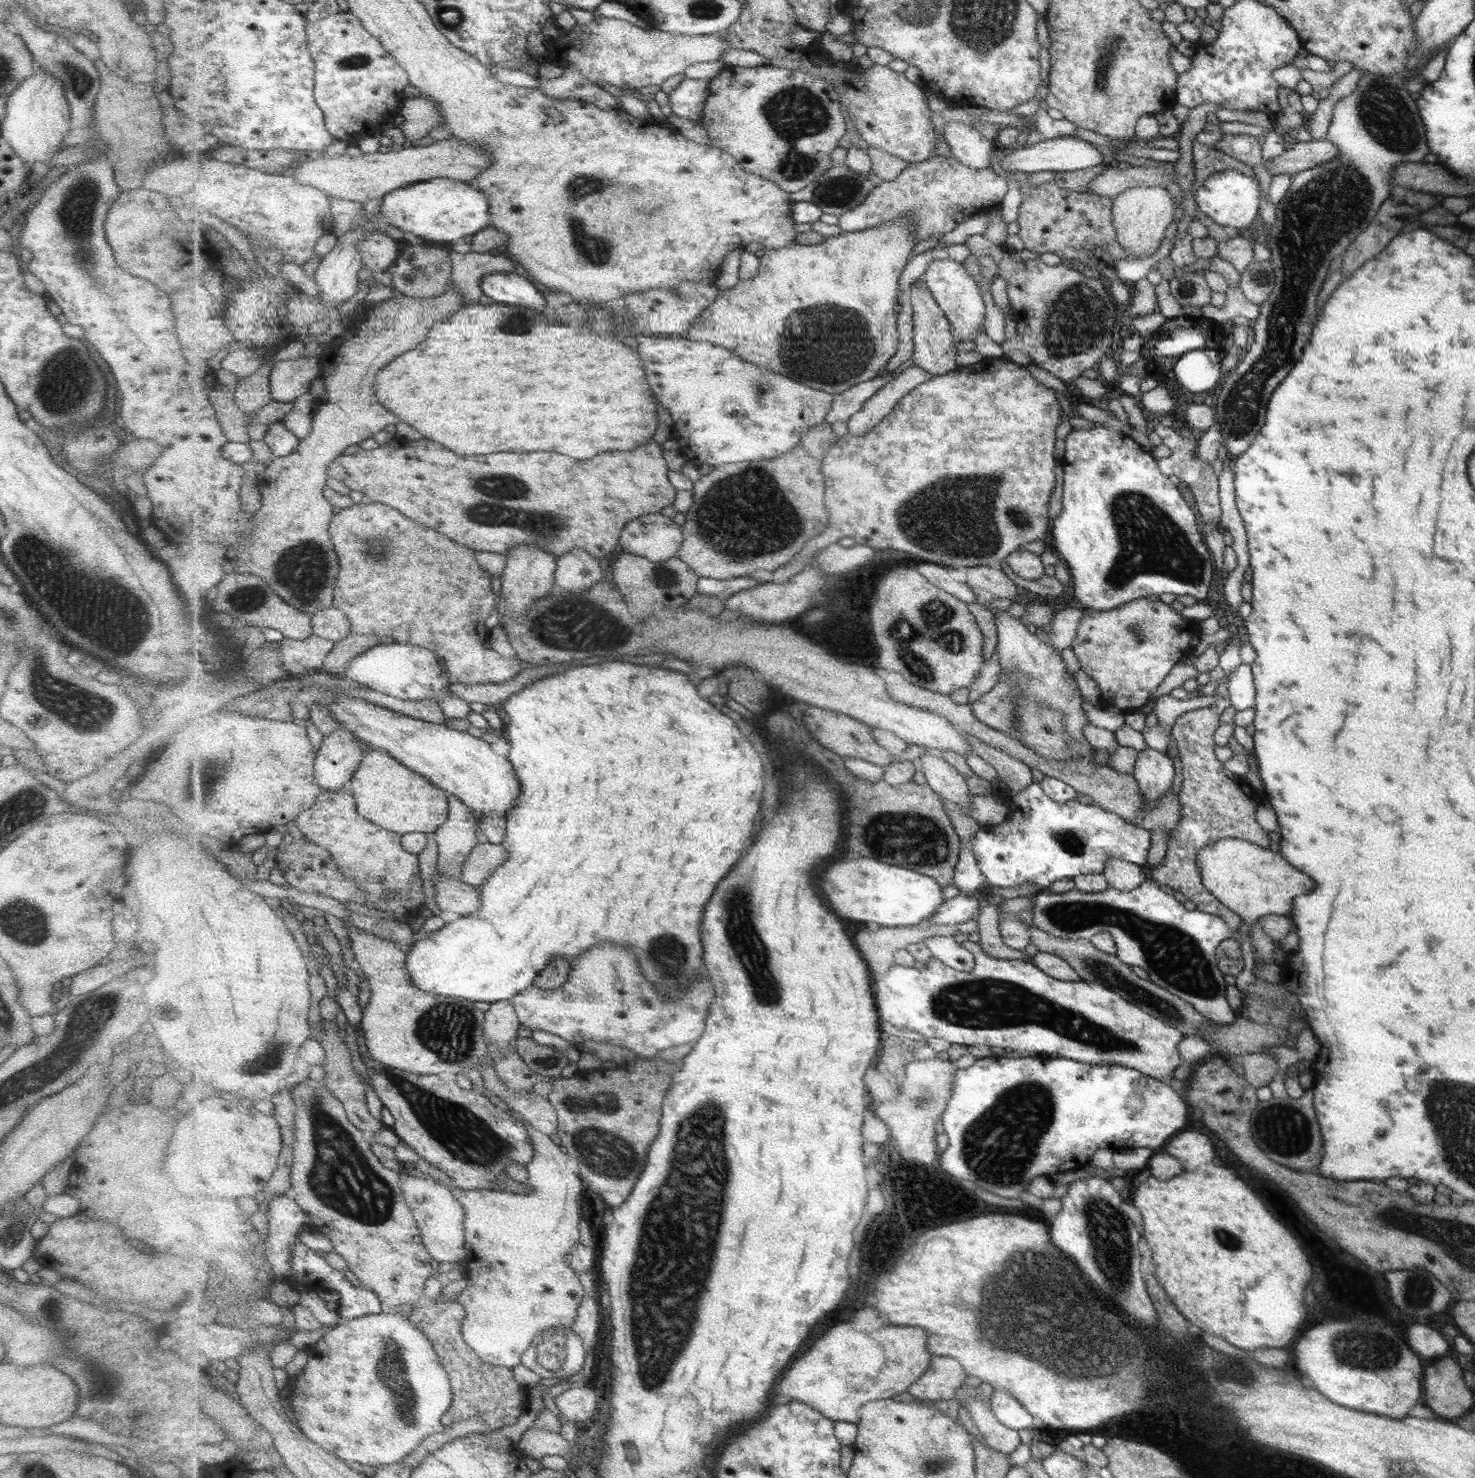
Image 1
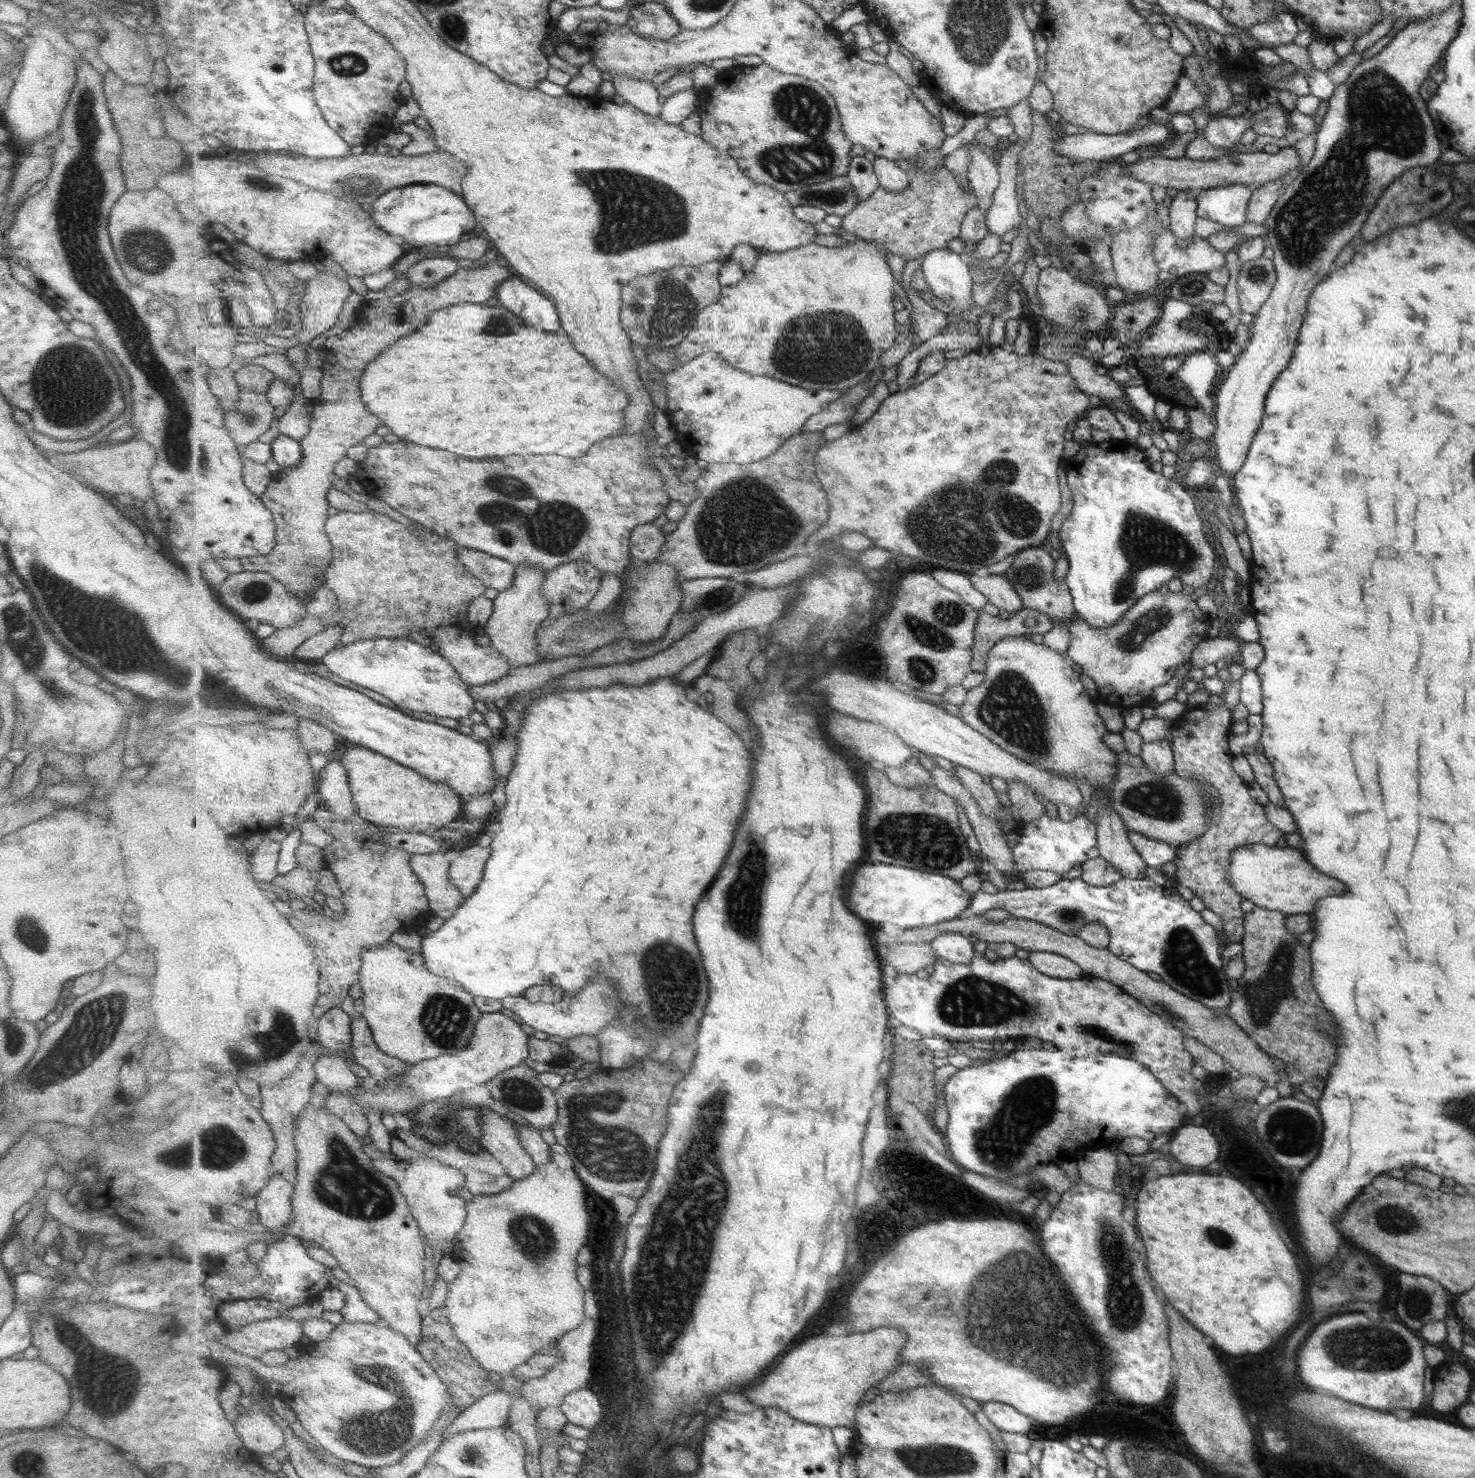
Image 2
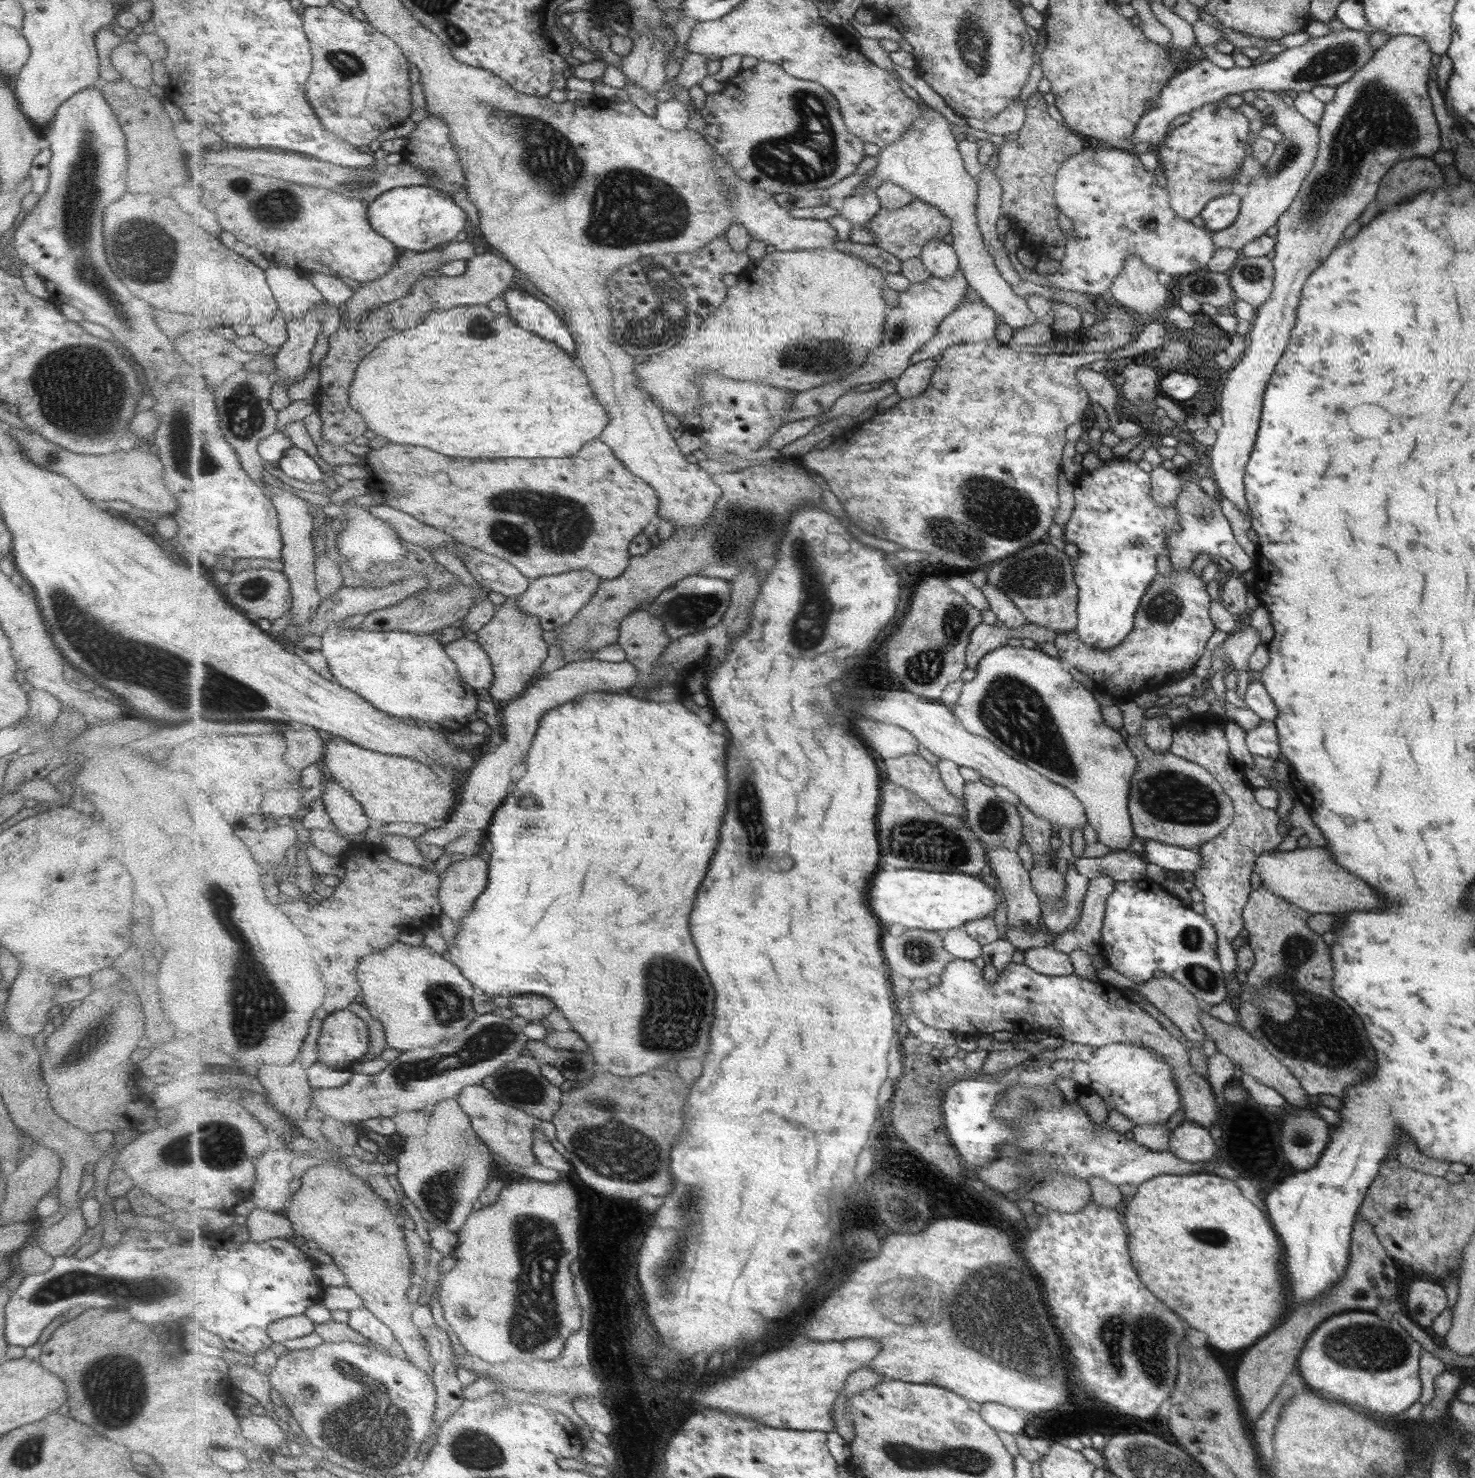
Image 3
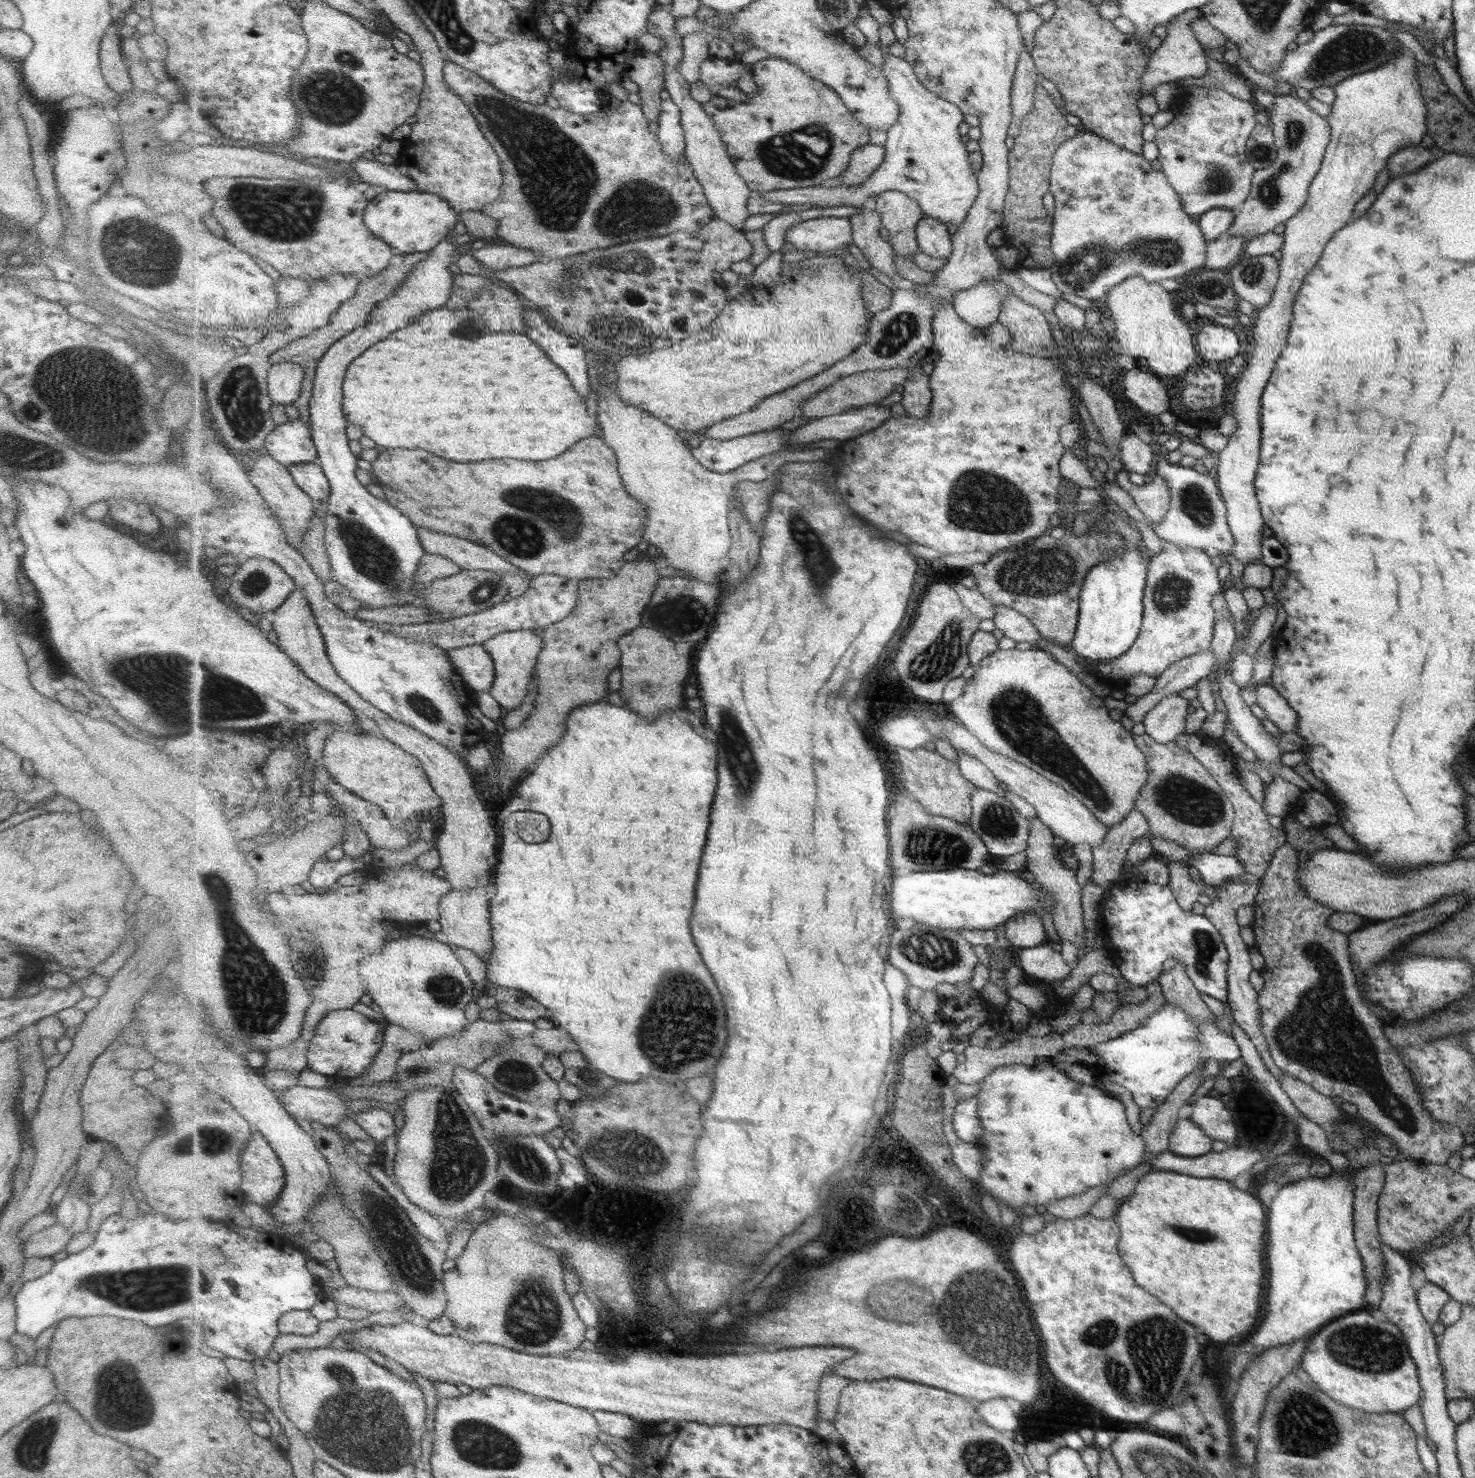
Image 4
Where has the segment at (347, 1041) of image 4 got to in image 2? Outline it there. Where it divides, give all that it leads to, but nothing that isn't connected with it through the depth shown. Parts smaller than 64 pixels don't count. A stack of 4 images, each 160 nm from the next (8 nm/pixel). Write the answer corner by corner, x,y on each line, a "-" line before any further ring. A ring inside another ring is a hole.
340,1006
328,1010
315,1022
320,1044
327,1051
352,1050
353,1034
351,1034
353,1018
344,1012

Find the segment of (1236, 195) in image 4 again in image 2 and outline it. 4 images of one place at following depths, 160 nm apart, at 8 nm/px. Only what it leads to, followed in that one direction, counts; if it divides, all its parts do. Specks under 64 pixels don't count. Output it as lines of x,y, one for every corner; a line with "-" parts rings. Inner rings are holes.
1245,110
1234,117
1210,118
1203,130
1202,137
1211,146
1230,147
1237,144
1239,136
1251,128
1251,113
-
1177,190
1168,207
1169,227
1178,238
1194,235
1193,221
1197,218
1197,191

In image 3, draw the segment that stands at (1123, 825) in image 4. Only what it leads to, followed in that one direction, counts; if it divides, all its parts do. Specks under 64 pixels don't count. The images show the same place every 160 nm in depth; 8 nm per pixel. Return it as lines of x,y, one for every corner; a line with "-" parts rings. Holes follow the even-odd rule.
1106,874
1087,879
1086,894
1082,899
1079,921
1070,931
1058,933
1052,947
1063,954
1084,950
1093,956
1102,953
1101,927
1107,896
1113,892
1115,882

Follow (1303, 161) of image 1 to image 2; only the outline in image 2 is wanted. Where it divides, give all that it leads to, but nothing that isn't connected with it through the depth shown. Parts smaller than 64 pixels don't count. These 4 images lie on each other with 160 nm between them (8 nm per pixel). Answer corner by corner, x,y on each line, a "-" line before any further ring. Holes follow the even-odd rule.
1283,147
1275,154
1264,153
1262,150
1251,153
1229,153
1220,157
1205,161
1179,158
1165,158
1161,156
1138,158
1127,166
1126,174
1131,178
1137,178
1139,182
1145,182
1147,186
1153,184
1163,188
1174,190
1191,189
1202,191
1216,186
1229,186
1232,184
1244,184
1247,186
1265,185
1276,178
1282,178
1289,170
1295,170
1299,166
1299,156
1293,147

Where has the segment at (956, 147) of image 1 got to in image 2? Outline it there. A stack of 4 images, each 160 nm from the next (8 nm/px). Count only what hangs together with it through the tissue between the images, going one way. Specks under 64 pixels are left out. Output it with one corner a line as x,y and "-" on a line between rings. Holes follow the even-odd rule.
976,142
964,146
970,150
967,178
979,199
979,208
986,214
993,204
993,194
998,185
996,157
989,157
987,150

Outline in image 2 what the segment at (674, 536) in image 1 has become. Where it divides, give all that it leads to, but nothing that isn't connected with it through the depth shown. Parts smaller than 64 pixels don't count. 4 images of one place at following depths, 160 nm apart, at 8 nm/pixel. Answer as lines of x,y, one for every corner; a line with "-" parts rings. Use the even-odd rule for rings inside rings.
649,523
637,526
630,539
630,551
635,561
651,563
658,560
668,535
663,534
660,526

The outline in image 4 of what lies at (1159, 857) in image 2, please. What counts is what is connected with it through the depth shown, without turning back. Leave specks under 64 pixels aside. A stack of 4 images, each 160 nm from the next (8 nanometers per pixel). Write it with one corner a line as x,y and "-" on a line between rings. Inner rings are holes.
1199,854
1198,857
1188,858
1182,861
1182,864
1195,868
1199,873
1201,882
1210,885
1213,888
1221,886
1229,878
1242,873
1241,863
1233,856
1215,856
1215,854

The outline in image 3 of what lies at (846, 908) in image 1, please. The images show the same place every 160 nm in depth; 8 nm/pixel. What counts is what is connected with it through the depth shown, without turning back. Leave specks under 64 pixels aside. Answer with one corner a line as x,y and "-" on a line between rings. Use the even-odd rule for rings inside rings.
883,870
871,882
871,910
887,924
946,932
970,920
993,915
999,894
970,874
926,870

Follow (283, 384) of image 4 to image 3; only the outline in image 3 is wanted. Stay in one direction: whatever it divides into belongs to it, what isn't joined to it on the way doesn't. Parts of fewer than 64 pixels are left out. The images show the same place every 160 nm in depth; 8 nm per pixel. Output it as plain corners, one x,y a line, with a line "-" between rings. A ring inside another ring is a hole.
327,299
304,314
303,320
291,321
288,325
289,340
278,351
276,356
276,371
273,376
279,384
295,383
297,376
306,376
312,365
312,351
317,345
327,310
331,308

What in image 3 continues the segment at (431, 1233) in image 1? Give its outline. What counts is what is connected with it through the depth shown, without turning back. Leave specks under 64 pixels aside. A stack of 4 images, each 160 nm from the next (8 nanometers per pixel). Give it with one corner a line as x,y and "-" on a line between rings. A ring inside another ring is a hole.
457,1098
444,1100
433,1109
426,1133
404,1138
403,1152
396,1160
399,1169
395,1177
426,1221
458,1233
469,1220
475,1208
473,1204
489,1184
491,1172
495,1172
493,1152
478,1138
469,1115
463,1111
-
465,1134
475,1136
479,1145
469,1144

